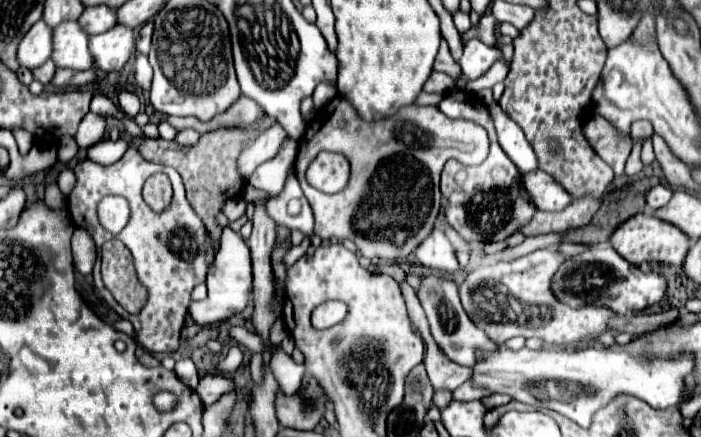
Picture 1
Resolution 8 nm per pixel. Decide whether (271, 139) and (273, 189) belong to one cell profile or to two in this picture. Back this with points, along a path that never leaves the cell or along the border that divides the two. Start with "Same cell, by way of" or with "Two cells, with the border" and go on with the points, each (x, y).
Two cells, with the border (246, 181), (262, 163), (271, 161), (271, 158), (274, 158), (277, 152), (280, 152), (281, 144), (284, 144), (286, 139), (289, 138)

